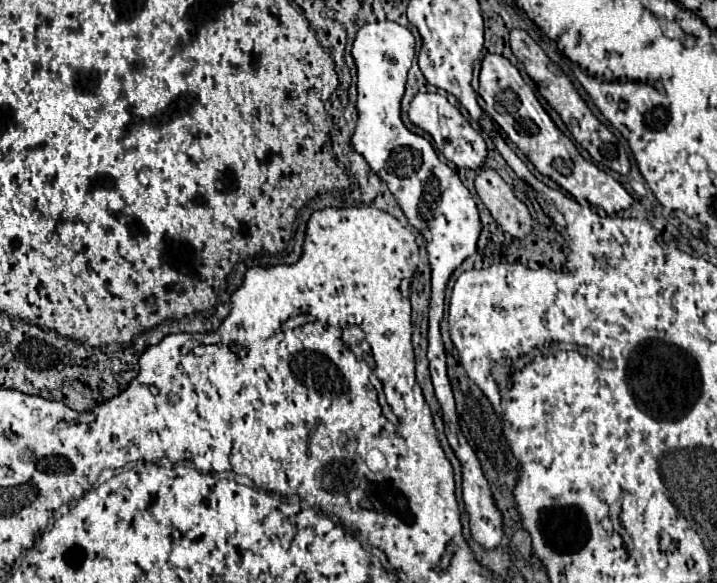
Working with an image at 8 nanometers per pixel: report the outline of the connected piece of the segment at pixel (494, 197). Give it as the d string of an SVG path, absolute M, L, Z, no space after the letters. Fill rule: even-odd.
M479 168L475 178L475 190L483 204L493 214L495 222L515 238L525 238L531 234L533 218L527 206L515 198L513 190L505 180L491 168Z

